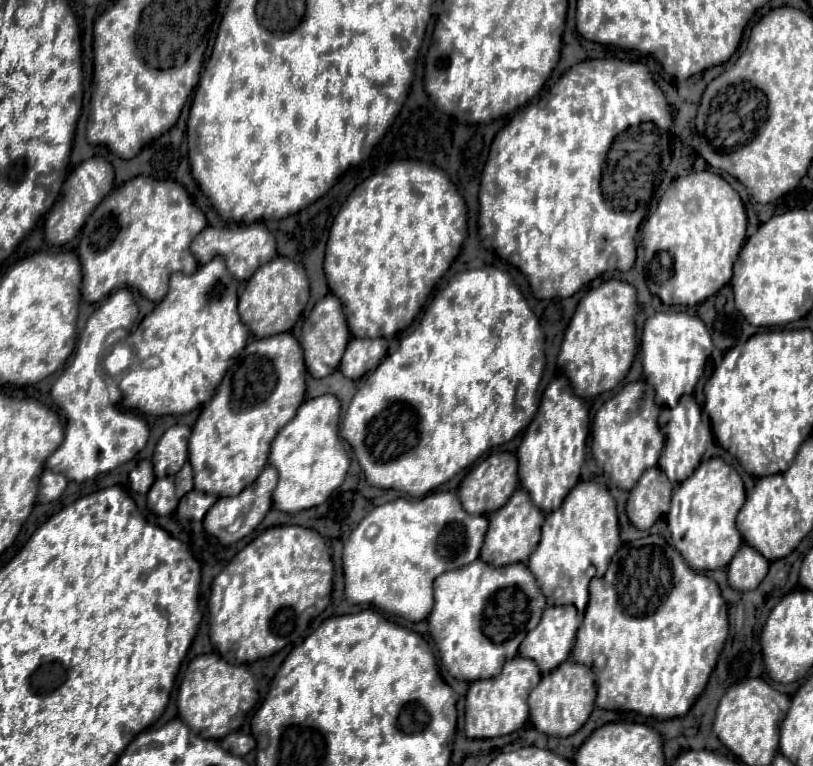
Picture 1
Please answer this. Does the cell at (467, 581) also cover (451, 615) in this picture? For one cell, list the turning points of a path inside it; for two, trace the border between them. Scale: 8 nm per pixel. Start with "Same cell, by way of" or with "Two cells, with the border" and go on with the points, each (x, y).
Same cell, by way of (445, 599)

